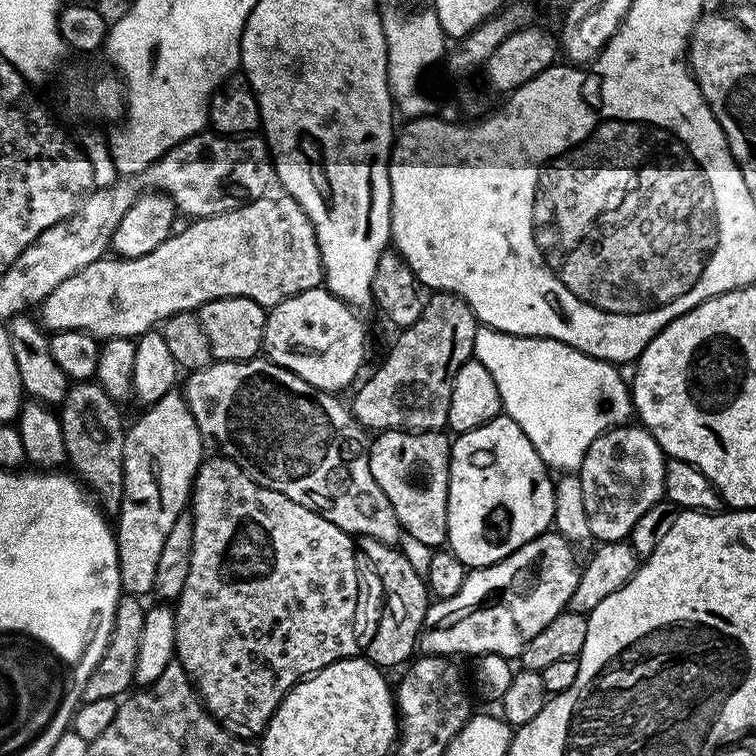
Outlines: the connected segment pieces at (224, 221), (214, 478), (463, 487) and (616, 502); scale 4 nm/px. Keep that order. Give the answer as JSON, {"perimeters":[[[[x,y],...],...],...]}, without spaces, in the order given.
{"perimeters":[[[[265,194],[259,200],[249,200],[248,203],[240,205],[238,208],[232,208],[229,212],[223,212],[217,216],[201,216],[193,219],[189,223],[192,224],[189,228],[184,228],[181,232],[180,229],[173,231],[172,235],[166,238],[166,242],[162,242],[162,246],[154,246],[154,250],[150,250],[150,254],[142,254],[138,258],[130,258],[129,260],[105,258],[98,262],[90,262],[90,266],[78,270],[78,274],[70,274],[70,278],[66,278],[66,282],[61,282],[40,303],[38,306],[38,312],[40,312],[40,316],[38,315],[39,323],[49,333],[78,330],[79,332],[88,332],[91,336],[97,337],[101,341],[113,340],[114,338],[139,338],[151,333],[157,325],[165,320],[169,320],[174,314],[198,310],[203,304],[210,302],[214,298],[230,298],[231,296],[234,298],[250,298],[254,302],[258,302],[264,309],[271,310],[294,294],[302,294],[311,288],[321,287],[324,279],[324,267],[322,266],[322,258],[320,257],[318,242],[314,234],[314,226],[310,226],[310,218],[306,218],[302,206],[298,206],[298,202],[294,202],[294,198],[290,198],[287,194],[279,194],[280,196],[272,195]]],[[[212,454],[205,459],[196,471],[192,483],[190,511],[194,538],[190,550],[190,574],[186,574],[186,586],[182,586],[180,599],[175,601],[176,609],[176,654],[175,659],[184,667],[186,674],[192,679],[197,692],[200,693],[204,707],[214,720],[219,720],[227,732],[240,736],[243,740],[255,741],[263,737],[270,718],[276,708],[284,700],[284,695],[301,680],[320,672],[339,660],[351,660],[359,657],[362,644],[356,641],[356,607],[360,604],[360,572],[356,569],[358,548],[353,537],[342,531],[334,522],[322,518],[314,510],[286,498],[286,494],[278,494],[278,490],[270,490],[266,486],[258,486],[246,475],[235,460],[228,460],[219,454]]],[[[496,416],[474,430],[459,433],[455,439],[450,444],[447,547],[469,569],[485,568],[514,554],[514,550],[553,527],[554,480],[548,477],[550,469],[534,450],[530,438],[508,416]]],[[[639,422],[618,424],[590,442],[578,475],[586,505],[586,522],[590,522],[593,541],[627,541],[631,537],[634,522],[638,522],[650,506],[665,499],[667,465],[668,460],[654,434],[650,434],[650,430]]]]}

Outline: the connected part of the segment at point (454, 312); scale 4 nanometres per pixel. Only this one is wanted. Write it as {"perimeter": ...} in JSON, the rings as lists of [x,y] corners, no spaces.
{"perimeter":[[[433,291],[427,297],[422,314],[414,326],[403,329],[400,336],[392,344],[384,365],[351,393],[350,407],[352,416],[360,423],[361,428],[379,434],[390,430],[403,432],[439,432],[448,428],[450,414],[450,390],[454,382],[454,374],[462,365],[473,359],[476,347],[476,329],[478,321],[470,306],[453,292]]]}

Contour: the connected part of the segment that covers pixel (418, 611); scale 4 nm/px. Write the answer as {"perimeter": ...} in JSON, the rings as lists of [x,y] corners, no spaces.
{"perimeter":[[[369,536],[359,537],[358,548],[366,559],[372,563],[376,576],[380,579],[380,588],[384,591],[384,609],[380,612],[380,621],[372,632],[368,644],[366,640],[366,656],[377,668],[389,670],[407,665],[417,655],[420,632],[424,628],[424,619],[428,613],[430,593],[425,577],[408,561],[399,547],[383,544]]]}

